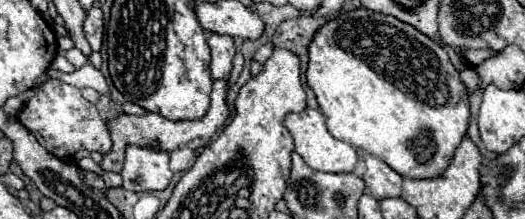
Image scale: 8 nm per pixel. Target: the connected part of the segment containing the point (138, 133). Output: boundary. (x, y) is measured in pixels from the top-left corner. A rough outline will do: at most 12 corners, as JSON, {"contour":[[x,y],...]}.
{"contour":[[226,80],[214,82],[200,120],[116,116],[112,152],[100,166],[120,172],[128,144],[164,152],[200,148],[230,116]]}

